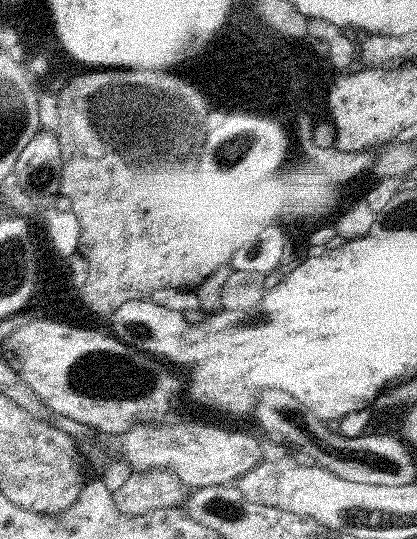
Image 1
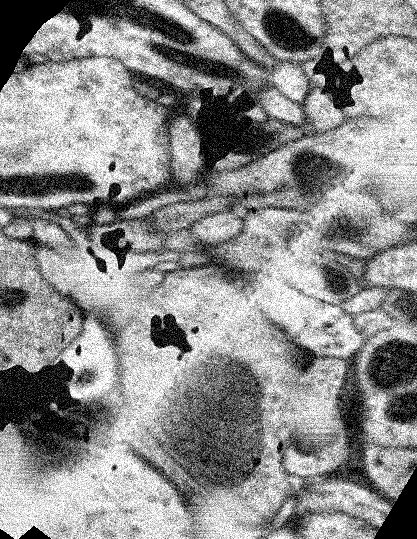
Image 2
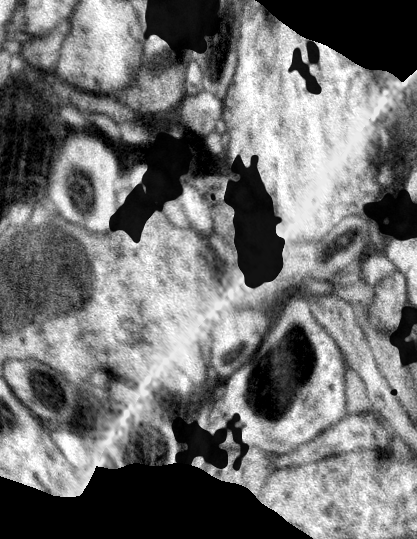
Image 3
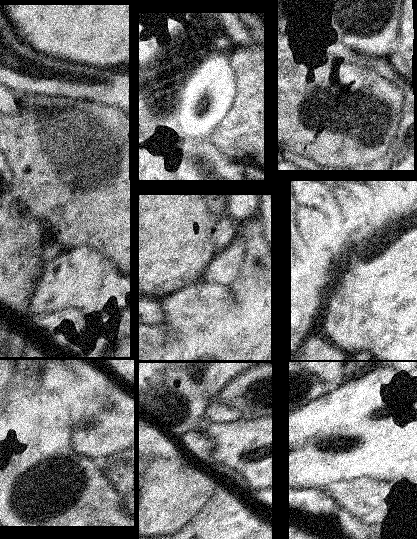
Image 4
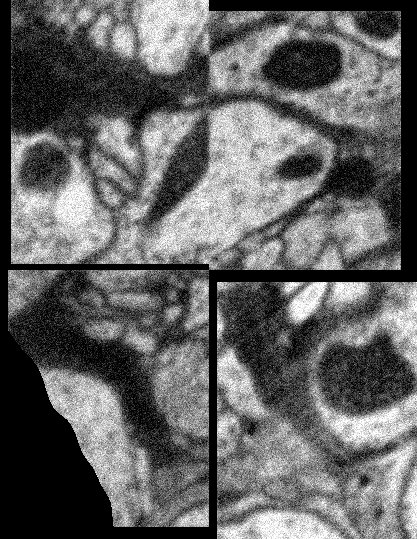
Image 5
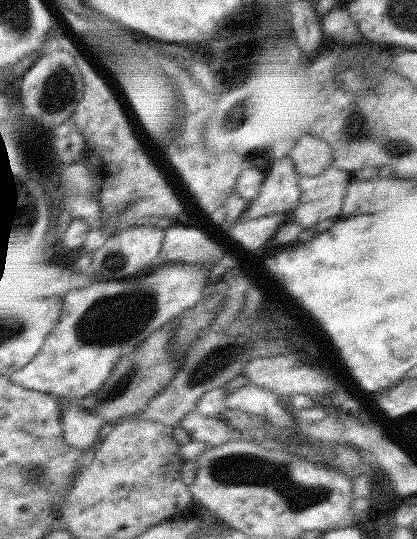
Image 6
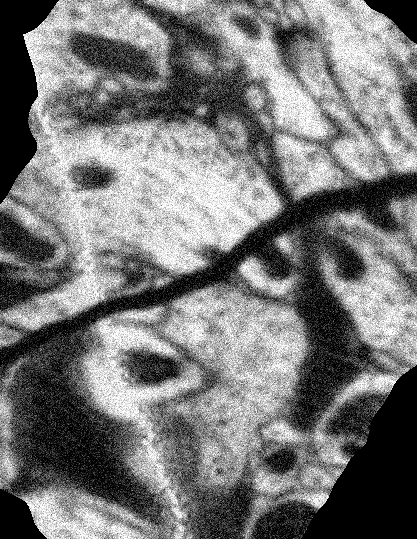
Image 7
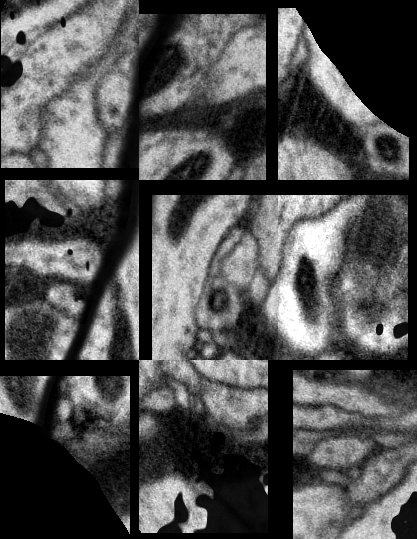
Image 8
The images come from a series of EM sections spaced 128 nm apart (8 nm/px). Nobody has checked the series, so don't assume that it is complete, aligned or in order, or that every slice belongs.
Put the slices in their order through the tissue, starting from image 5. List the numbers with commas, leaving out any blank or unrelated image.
5, 8, 7, 1, 3, 6, 2, 4

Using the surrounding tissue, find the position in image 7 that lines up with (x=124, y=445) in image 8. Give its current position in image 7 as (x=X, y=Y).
(x=52, y=208)

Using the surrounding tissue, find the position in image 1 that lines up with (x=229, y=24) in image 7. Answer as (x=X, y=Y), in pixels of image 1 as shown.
(x=366, y=509)

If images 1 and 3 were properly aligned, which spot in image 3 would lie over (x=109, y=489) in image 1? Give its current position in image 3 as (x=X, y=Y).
(x=392, y=433)

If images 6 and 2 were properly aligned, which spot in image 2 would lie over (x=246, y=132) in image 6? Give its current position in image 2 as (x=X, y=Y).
(x=105, y=348)

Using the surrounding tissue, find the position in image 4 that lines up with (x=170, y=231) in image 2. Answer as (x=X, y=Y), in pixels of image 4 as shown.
(x=238, y=302)

